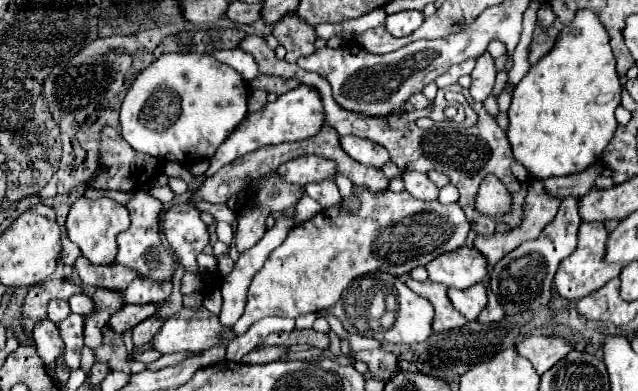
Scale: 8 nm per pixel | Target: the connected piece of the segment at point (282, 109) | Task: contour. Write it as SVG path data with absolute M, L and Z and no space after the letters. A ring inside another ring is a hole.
M300 85L300 87L280 95L274 101L274 105L264 105L262 109L248 113L244 117L244 121L240 123L240 127L236 127L236 131L232 131L232 135L228 135L228 139L222 143L222 147L218 147L216 155L212 155L212 159L209 159L210 165L205 176L214 175L226 163L232 163L234 159L238 159L246 153L252 153L260 147L280 145L284 141L308 139L308 137L316 135L316 131L320 131L322 125L324 125L324 111L322 111L320 95L316 95L316 91L312 87Z

